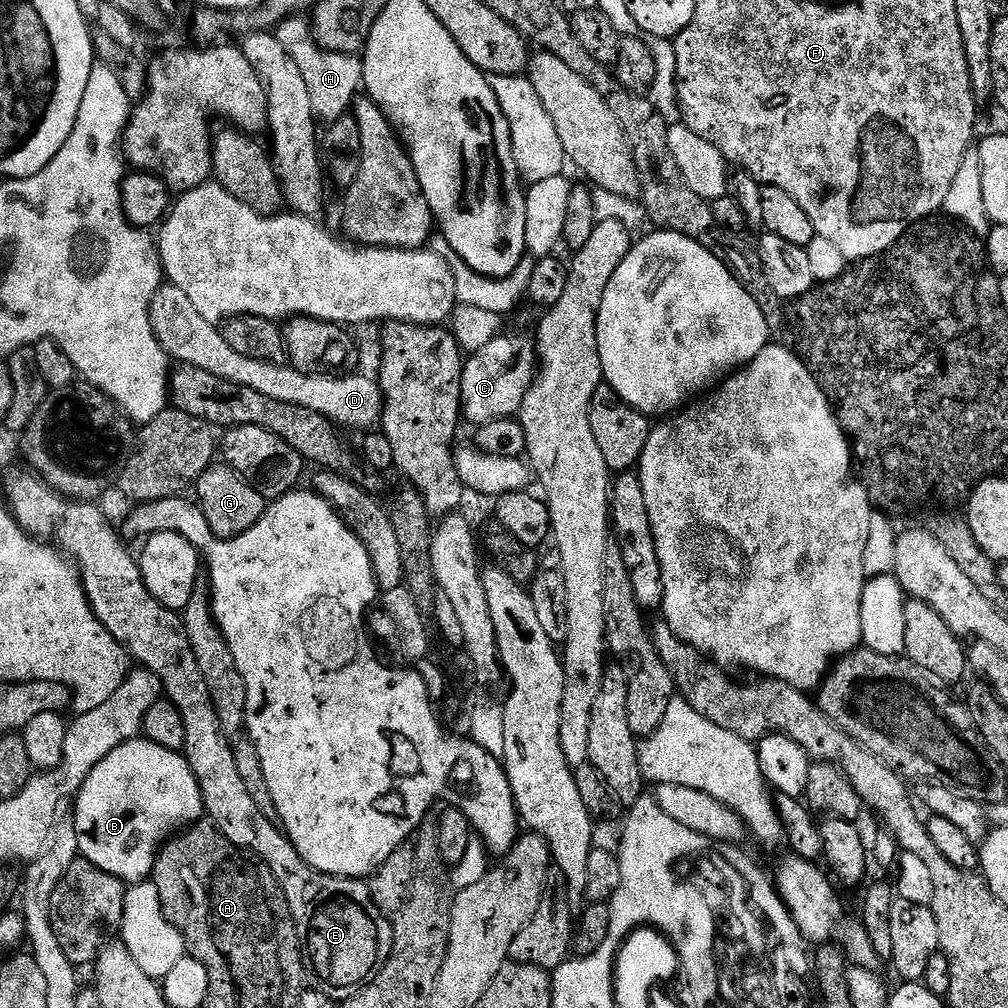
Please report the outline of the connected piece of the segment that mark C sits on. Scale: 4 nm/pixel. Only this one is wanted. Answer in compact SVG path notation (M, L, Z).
M497 334L492 341L487 342L486 346L477 352L471 353L463 361L460 370L460 406L462 416L465 421L469 420L472 426L489 424L495 420L507 420L515 417L519 413L522 398L530 390L532 381L536 378L538 371L538 357L536 354L535 343L524 336L503 336Z

